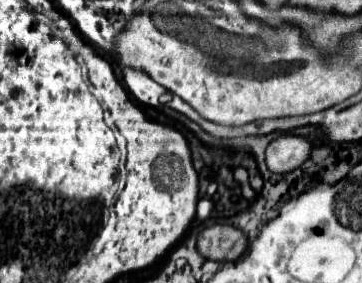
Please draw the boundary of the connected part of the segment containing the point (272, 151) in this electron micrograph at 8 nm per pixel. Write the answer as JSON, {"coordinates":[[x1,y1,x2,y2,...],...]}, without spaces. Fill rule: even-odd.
{"coordinates":[[283,134,267,146,267,152,265,152,267,168,275,174,293,172,311,158,313,148,315,144,313,144,313,138,309,136]]}

